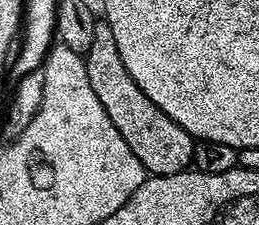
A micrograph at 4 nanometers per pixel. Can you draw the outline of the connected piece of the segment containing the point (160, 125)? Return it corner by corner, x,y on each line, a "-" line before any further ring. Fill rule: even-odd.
104,19
96,20
96,35
92,35
92,47
84,54
88,83
92,83
92,91
100,99
104,111
108,111
108,119
112,119
116,131
128,143
128,148
136,159
146,168
147,174
163,177
187,172
194,159
195,138
180,123
168,119
140,87
136,87
136,79
128,75
128,67
124,67
124,59
120,59
120,51
116,48
116,38
112,36
112,27

